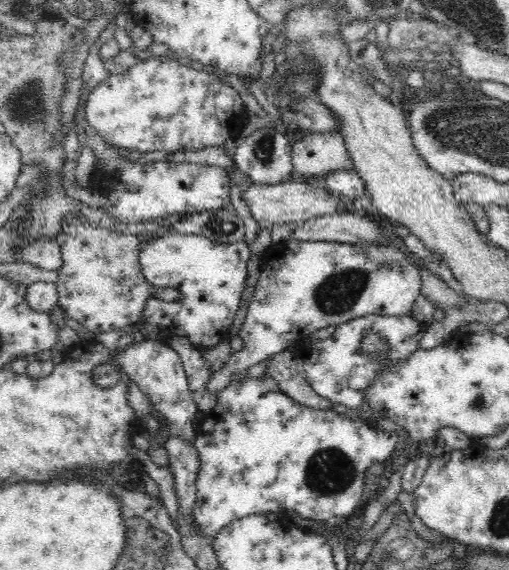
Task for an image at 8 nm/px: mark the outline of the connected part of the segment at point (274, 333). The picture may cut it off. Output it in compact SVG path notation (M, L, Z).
M285 240L273 244L260 255L260 275L239 331L244 346L212 373L206 389L217 395L237 373L329 325L338 326L369 314L411 314L421 288L416 264L405 252L391 245L329 240Z

